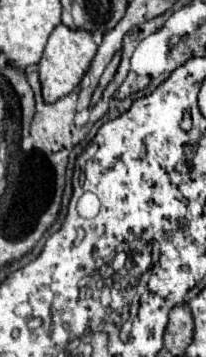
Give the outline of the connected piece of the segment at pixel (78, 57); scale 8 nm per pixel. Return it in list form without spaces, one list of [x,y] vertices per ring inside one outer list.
[[[59,24],[45,46],[43,58],[39,62],[39,78],[41,78],[41,88],[43,88],[43,98],[45,102],[55,102],[55,98],[63,98],[63,94],[69,94],[75,90],[89,70],[93,58],[97,52],[97,44],[93,42],[93,32],[89,30],[73,30],[67,28],[65,24]]]

